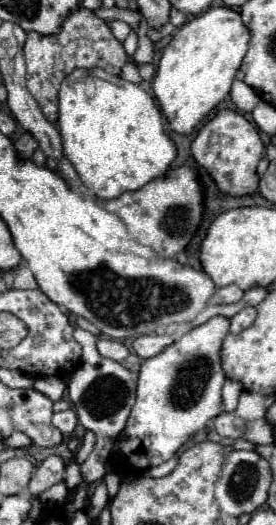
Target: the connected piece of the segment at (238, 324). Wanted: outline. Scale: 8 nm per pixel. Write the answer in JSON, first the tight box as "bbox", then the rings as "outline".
{"bbox":[231,307,257,333],"outline":[[[255,307],[241,309],[235,317],[231,317],[231,333],[239,333],[239,331],[247,329],[255,321],[255,315],[257,315]]]}

